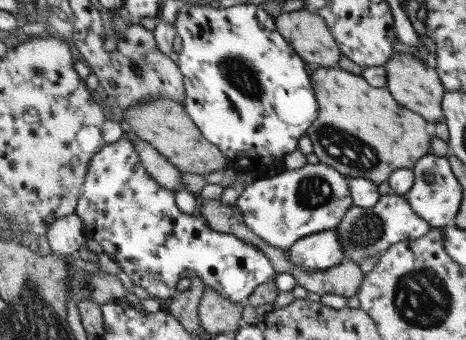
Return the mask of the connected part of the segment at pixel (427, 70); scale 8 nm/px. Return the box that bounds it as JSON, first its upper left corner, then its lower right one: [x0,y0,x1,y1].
[383,53,445,123]

